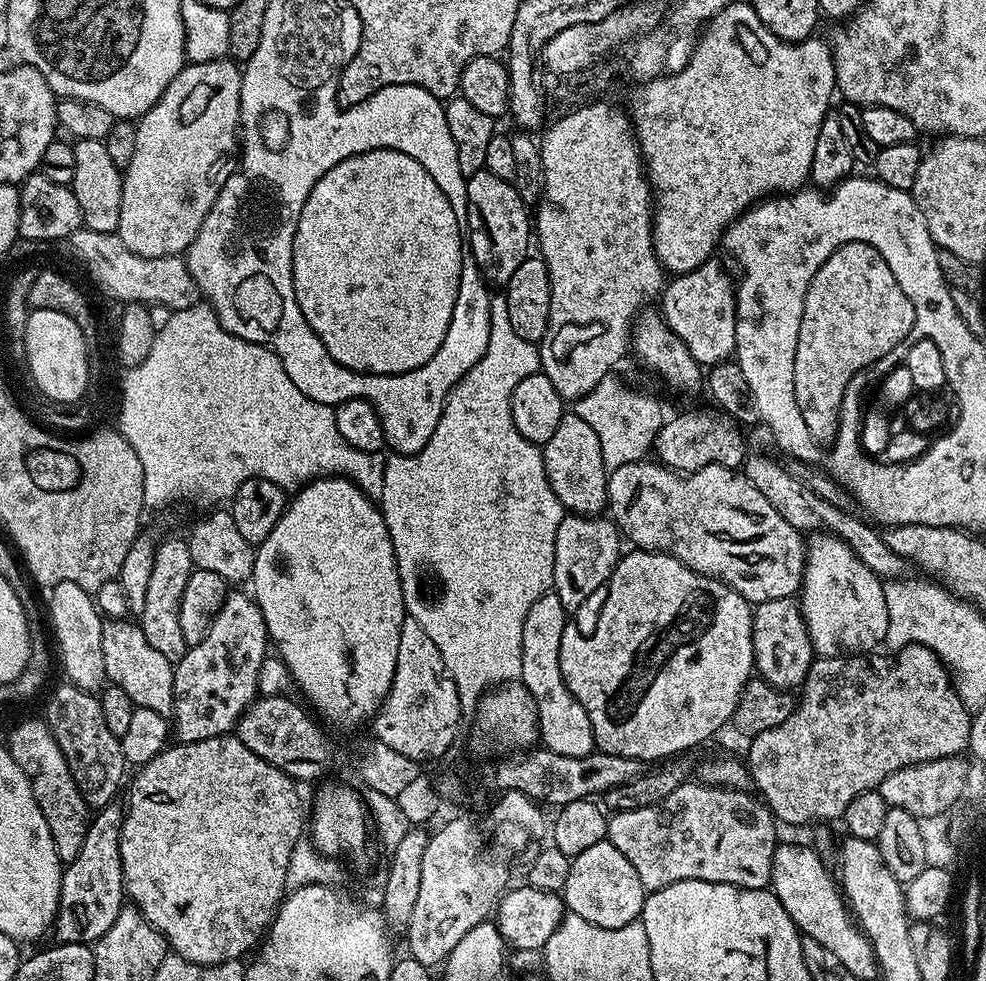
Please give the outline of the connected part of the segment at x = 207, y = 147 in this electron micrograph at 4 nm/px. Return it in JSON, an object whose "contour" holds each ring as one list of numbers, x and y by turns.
{"contour":[[231,59,215,60,214,62,202,62,201,64,185,63,184,69,166,86,162,98,147,112,139,117,136,129,138,130,138,142,134,149,134,158,130,158,127,168,123,169,124,185,122,186,122,218,118,218,116,232,123,242,134,254,142,258,162,258,163,256,179,256,187,253,188,247,194,242,206,214,214,206,218,194,226,186,226,182,233,179,238,168,238,129,240,126,240,91,242,90,242,68,239,63]]}

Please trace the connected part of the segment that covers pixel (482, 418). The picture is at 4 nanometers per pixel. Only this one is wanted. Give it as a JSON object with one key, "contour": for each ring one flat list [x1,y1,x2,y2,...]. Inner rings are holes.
{"contour":[[502,294,493,295,490,302,490,318,488,319,488,337,490,346,486,346,486,354,469,370,462,379,452,385,442,410,442,418,438,418,438,426,434,426,434,434,430,434,430,442,422,446,422,450,407,454,392,454,384,460,385,480,382,482,382,498,378,502,380,513,384,516,386,530,390,534,390,542,394,546,394,558,398,566,398,578,404,595,404,610,407,615,416,619,418,626,426,630,426,634,438,646,438,654,442,654,442,662,452,676,454,686,458,690,461,709,472,710,480,702,480,697,493,686,517,679,522,670,522,626,526,626,526,614,530,614,530,606,538,602,547,592,553,591,554,578,554,538,558,538,558,528,564,521,566,510,562,502,554,494,550,482,546,478,544,453,537,445,532,444,514,426,514,418,510,414,510,398,514,394,514,386,522,382,522,378,530,378,530,374,540,371,540,350,526,338,514,334,514,326,510,322,510,310,506,310,506,298],[429,568,440,579,444,587,444,596,437,600,416,600,420,596,420,571]]}

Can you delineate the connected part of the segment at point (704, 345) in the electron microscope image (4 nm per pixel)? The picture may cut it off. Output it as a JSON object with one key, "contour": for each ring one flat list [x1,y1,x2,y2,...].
{"contour":[[708,260,689,272,673,275,659,297,664,320,678,334,690,354,702,366,723,364,733,359,736,351,736,294,734,280,718,262]]}

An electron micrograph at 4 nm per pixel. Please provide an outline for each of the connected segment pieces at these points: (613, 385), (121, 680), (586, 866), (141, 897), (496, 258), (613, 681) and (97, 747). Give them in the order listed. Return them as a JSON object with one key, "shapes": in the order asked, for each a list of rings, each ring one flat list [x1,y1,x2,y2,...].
{"shapes":[[[610,374,582,399,573,403,576,416,593,427,598,440,602,442,603,462,609,471,629,462,645,459,656,443,657,432,664,421,661,406,650,396,636,391]],[[131,619,108,620,102,630,102,658,106,658,105,677,111,683,117,684,122,690,126,690,126,695,130,697,130,702,137,708,146,710,158,710,158,714,171,717,172,715,172,691,174,690,174,664,164,657,161,652,154,650,150,642,146,642,146,634,140,629,139,623]],[[607,838,602,842,582,850,582,854,571,857,570,874,562,893,565,909,602,926,606,930,618,930,630,922,641,919,644,911,646,890,642,878,630,866,630,861]],[[215,736,202,742,189,744,173,743,165,747,150,762,139,765,136,777,127,785,128,800,124,810,120,849,122,850,122,874,127,899,143,914,146,922,164,935,169,949,175,955,186,958,195,964,221,964,227,960,240,960,247,957,257,947,258,941,269,931,272,917,281,900,286,895,286,870,290,863,295,843,306,832,306,808,295,789,297,781,291,780,278,766,254,754,250,746,240,741,239,736]],[[486,170,467,177,466,202,468,203,466,244,470,249,470,255,474,258,474,262,480,268,480,273,489,285,500,284,499,286,506,286,514,275,514,270,518,270,518,266,522,266,522,262,527,260,530,255,528,240,530,244,534,224,530,219,529,205,522,199,513,181,498,178,498,174,490,174]],[[628,550,619,557,616,569,610,573,604,601,600,604,600,613,596,616,596,625,589,636,583,636,575,623,570,622,562,630,562,646,558,650,558,662,562,666,562,678,570,690,573,701,584,711,588,719,588,728,592,731,591,743,599,751,610,754,622,754,626,758,634,758,645,762,664,762,669,758,688,754,691,748,699,746,703,740,708,740,723,724,727,725,732,719,738,706,738,698,749,680,754,676,754,648,752,646,752,614,753,605,746,598,736,593,729,585,721,580,712,580,709,576,699,576,690,570,678,558,667,556,664,552,645,552,643,550]],[[61,682,48,700,46,723,54,734,58,750,62,750,62,758,66,758,66,766,70,766,70,774,89,809,99,810,113,803,117,799,116,791,119,790,120,783,121,788,125,783,126,765,120,738,110,734,106,727,99,699,92,692]]]}

